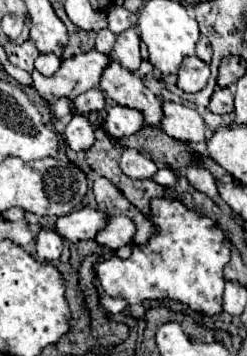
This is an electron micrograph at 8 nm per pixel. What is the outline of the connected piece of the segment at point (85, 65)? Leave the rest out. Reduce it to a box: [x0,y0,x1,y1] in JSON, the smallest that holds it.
[33,49,111,102]

